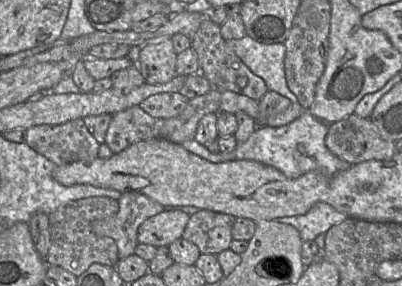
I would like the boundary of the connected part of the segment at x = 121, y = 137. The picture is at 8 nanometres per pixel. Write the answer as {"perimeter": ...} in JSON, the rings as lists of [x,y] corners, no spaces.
{"perimeter":[[[212,88],[206,94],[189,100],[186,108],[173,118],[152,117],[140,106],[132,106],[117,112],[112,115],[105,143],[114,154],[117,154],[134,143],[152,138],[165,139],[176,144],[192,140],[195,137],[199,121],[207,114],[220,112],[221,94],[221,90]]]}

